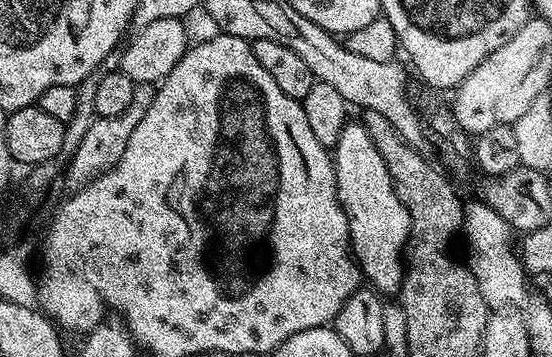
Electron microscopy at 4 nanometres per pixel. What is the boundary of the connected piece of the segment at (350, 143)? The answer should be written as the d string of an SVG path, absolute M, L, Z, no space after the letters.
M349 121L341 129L339 140L333 148L333 162L335 165L335 184L337 197L343 212L347 214L347 224L351 234L351 250L359 260L361 275L367 279L372 288L384 297L395 297L403 290L405 274L405 252L409 247L411 237L411 218L401 201L397 197L393 181L389 177L389 169L385 165L385 157L381 157L377 145L369 137L365 125L361 121Z

